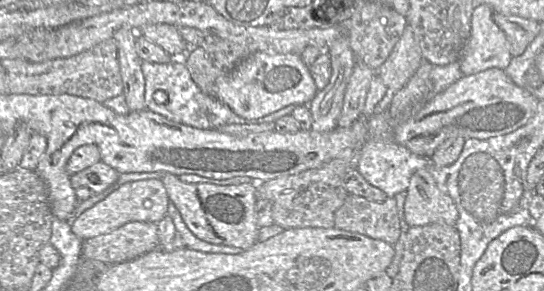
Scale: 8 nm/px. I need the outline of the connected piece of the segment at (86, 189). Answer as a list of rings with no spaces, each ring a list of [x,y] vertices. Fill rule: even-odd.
[[[104,162],[98,163],[70,176],[70,183],[75,190],[79,201],[85,201],[97,194],[109,190],[111,193],[115,188],[120,174]]]

